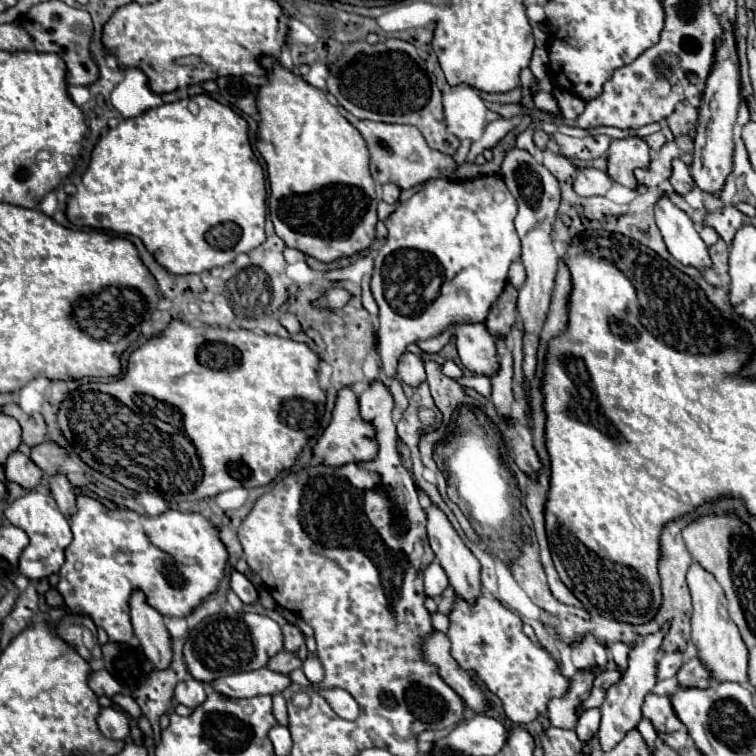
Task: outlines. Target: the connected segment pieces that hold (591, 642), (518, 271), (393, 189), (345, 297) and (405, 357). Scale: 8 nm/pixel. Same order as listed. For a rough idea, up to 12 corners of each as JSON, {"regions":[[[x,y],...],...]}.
{"regions":[[[591,635],[573,647],[573,665],[595,675],[607,669],[607,651]],[[521,261],[509,269],[509,283],[517,289],[525,283],[525,269]],[[395,183],[381,187],[385,203],[397,203],[399,189]],[[331,289],[315,305],[341,309],[351,295],[345,289]],[[405,351],[399,357],[397,379],[417,387],[425,381],[419,355]]]}

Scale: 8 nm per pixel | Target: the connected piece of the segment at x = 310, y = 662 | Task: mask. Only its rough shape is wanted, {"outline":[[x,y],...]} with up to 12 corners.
{"outline":[[305,639],[307,659],[303,673],[311,683],[321,683],[325,677],[317,657],[315,639]]}

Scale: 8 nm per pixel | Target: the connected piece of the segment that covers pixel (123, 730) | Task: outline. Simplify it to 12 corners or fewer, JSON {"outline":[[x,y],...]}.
{"outline":[[115,707],[101,709],[97,723],[109,739],[127,739],[129,717]]}

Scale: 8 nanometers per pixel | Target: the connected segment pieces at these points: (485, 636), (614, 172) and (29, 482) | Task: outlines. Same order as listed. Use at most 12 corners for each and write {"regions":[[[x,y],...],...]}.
{"regions":[[[497,599],[449,615],[451,655],[513,723],[571,681]],[[641,137],[613,139],[607,175],[635,189],[633,169],[649,165]],[[15,451],[5,461],[7,481],[35,489],[43,471]]]}

